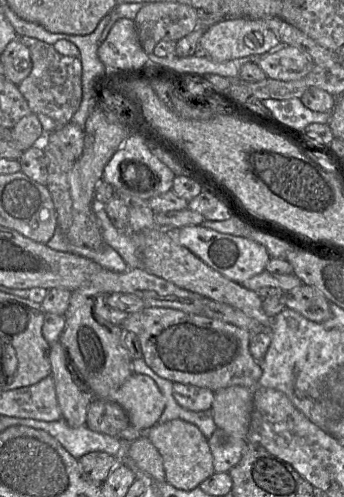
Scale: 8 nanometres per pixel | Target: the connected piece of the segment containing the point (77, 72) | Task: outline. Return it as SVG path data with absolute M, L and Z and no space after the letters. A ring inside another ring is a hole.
M18 35L17 38L29 49L32 60L31 73L17 85L31 111L37 115L46 115L58 125L71 122L82 100L82 63L80 57L62 55L56 51L53 45L36 38Z

